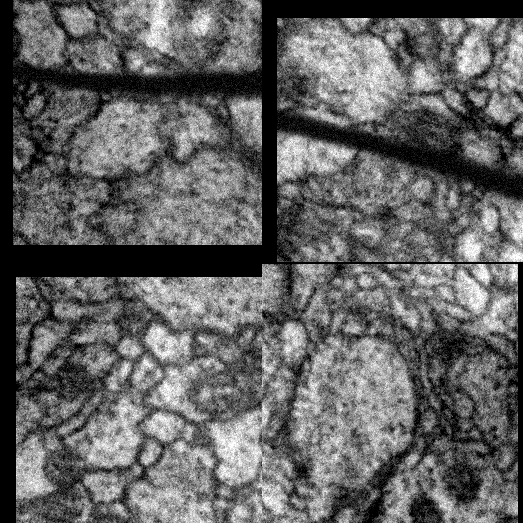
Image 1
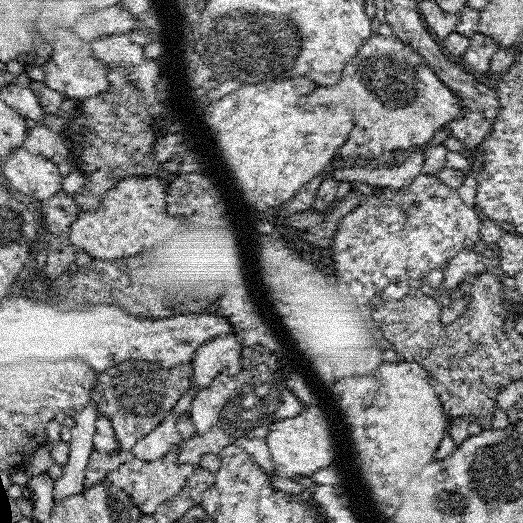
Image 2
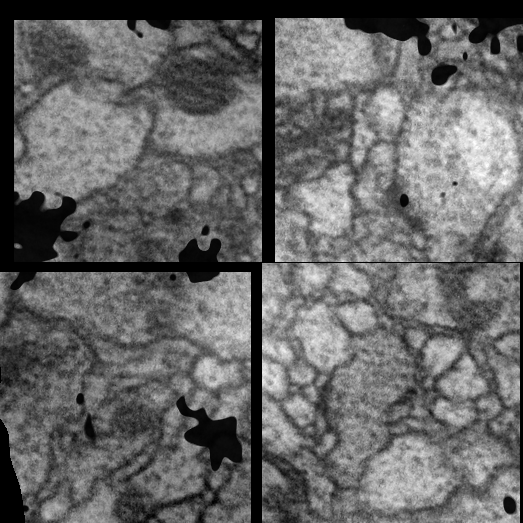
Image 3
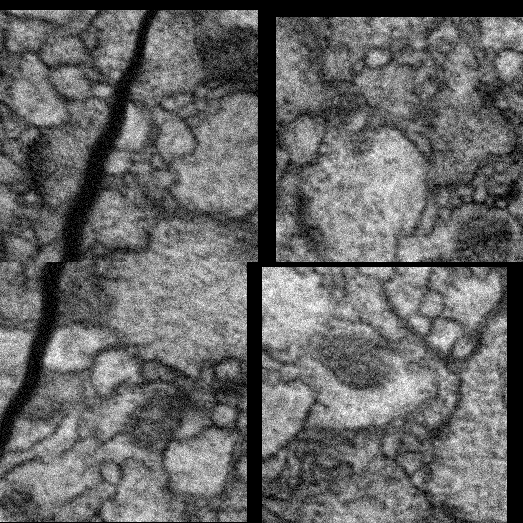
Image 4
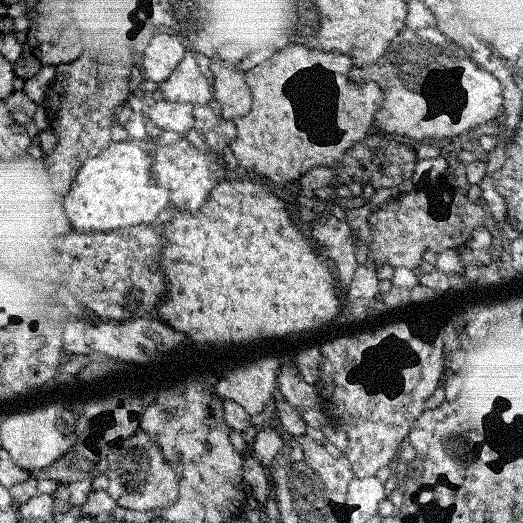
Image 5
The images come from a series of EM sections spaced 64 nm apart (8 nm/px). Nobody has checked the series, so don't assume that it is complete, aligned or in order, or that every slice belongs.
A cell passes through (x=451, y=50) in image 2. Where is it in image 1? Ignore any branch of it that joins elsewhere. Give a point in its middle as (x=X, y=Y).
(x=478, y=98)

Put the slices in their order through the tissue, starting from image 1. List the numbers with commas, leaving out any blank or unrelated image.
1, 3, 5, 4, 2

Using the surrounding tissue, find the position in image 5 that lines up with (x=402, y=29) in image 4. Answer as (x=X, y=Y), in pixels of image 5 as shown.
(x=433, y=250)

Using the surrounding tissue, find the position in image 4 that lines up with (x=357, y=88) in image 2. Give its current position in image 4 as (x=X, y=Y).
(x=314, y=366)

